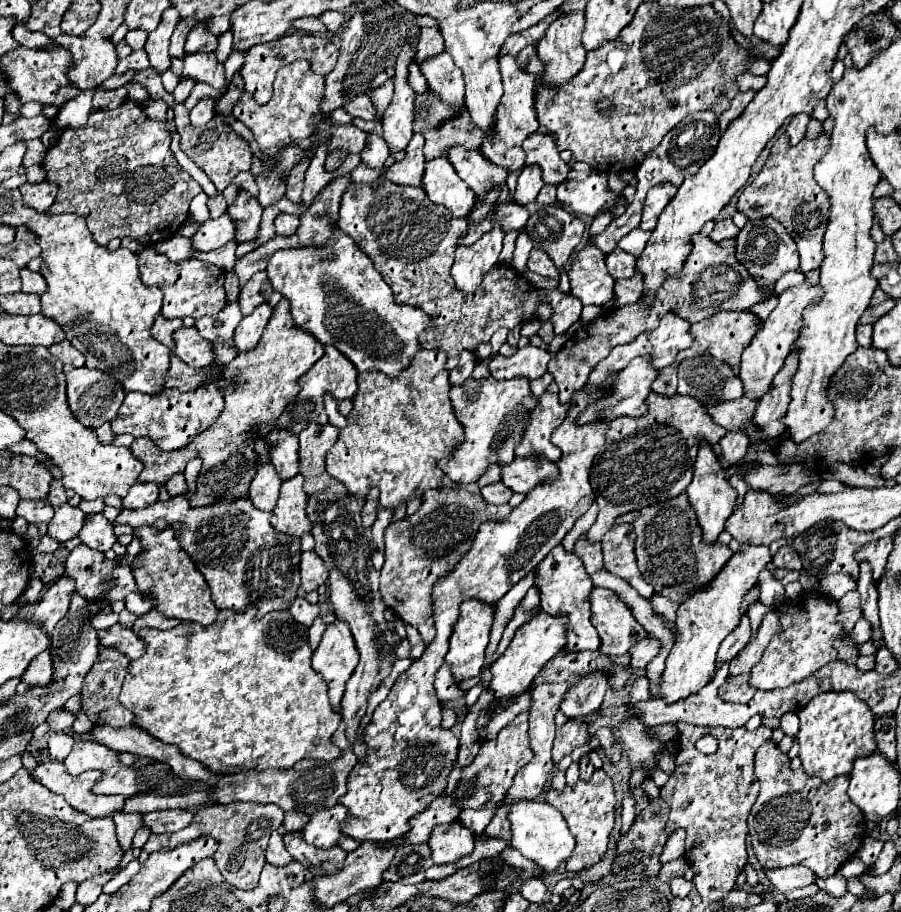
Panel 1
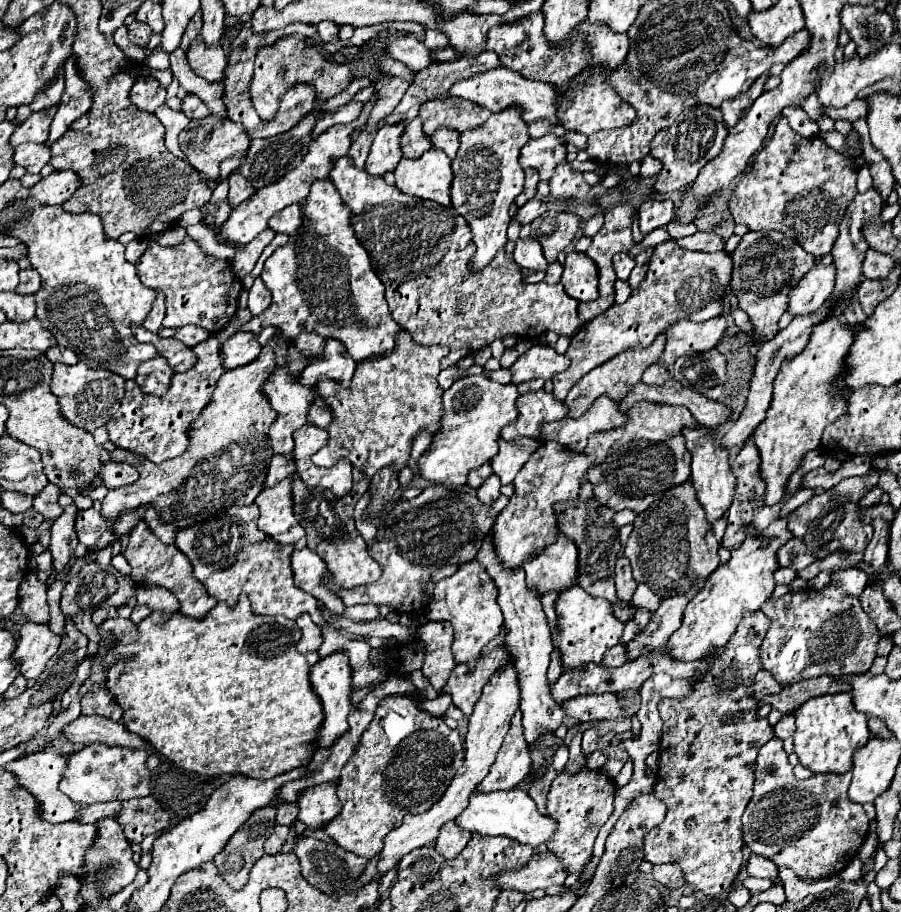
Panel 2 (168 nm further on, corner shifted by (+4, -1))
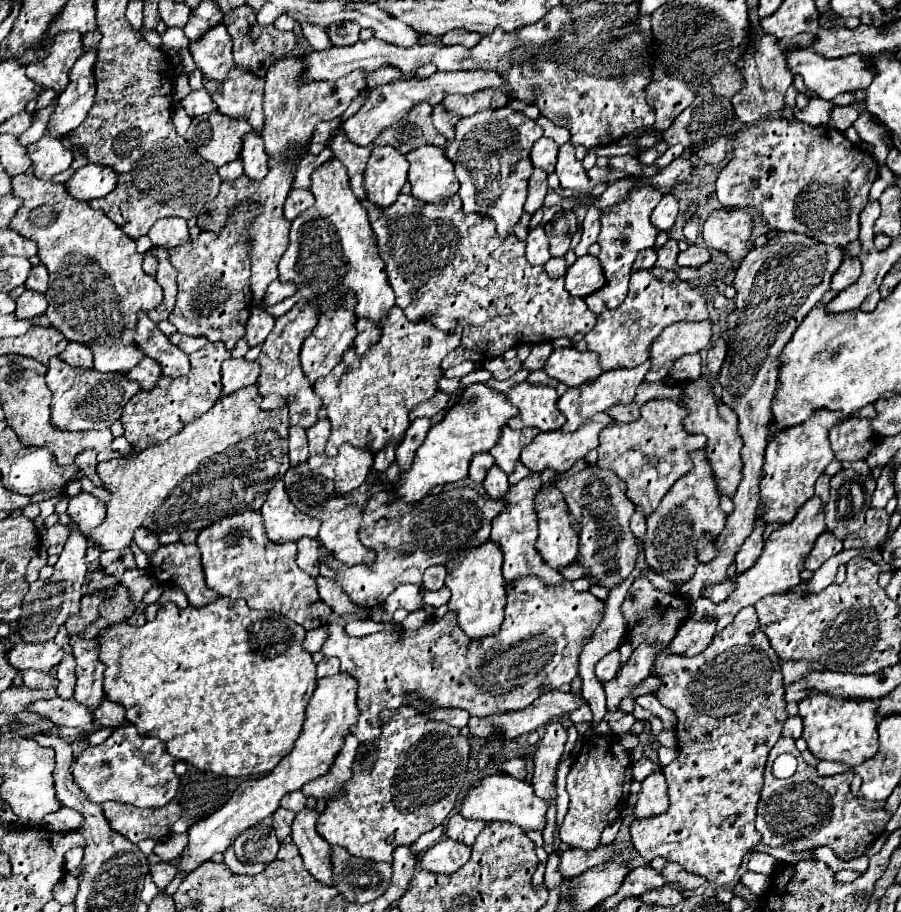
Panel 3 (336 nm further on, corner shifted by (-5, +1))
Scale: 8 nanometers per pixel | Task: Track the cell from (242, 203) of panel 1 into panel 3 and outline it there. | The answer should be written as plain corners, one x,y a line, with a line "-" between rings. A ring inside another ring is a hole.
252,130
246,134
244,142
242,142
242,154
240,154
240,160
244,164
244,172
260,182
266,174
268,174
268,156
264,152
264,142
262,142
262,136

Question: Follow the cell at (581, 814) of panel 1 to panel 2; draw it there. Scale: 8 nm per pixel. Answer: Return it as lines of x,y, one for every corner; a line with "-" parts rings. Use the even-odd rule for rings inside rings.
583,768
577,774
563,772
553,780
547,798
547,812
559,822
559,828
549,840
547,848
561,860
567,874
581,872
589,862
597,832
613,814
613,798
615,798
615,784
609,782
601,770

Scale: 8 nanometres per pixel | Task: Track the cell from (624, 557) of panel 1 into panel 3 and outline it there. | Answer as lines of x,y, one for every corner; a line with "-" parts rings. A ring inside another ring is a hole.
648,578
634,580
620,608
626,622
626,638
630,640
632,648
638,648
642,642
660,646
650,670
652,676
660,678
660,688
654,692
654,696
678,718
678,758
662,768
662,774
668,782
670,806
662,816
634,818
630,824
630,836
636,852
646,862
662,856
668,862
676,862
684,870
704,876
708,878
708,882
722,886
734,880
744,854
748,854
760,842
760,834
754,828
754,818
762,788
762,774
768,754
780,738
780,730
788,718
788,712
780,660
770,646
766,634
758,626
754,606
742,608
742,612
736,614
734,622
720,630
702,654
696,654
692,658
678,656
668,650
670,640
676,636
680,624
688,616
688,608
690,600
684,600
680,592
662,592
654,588

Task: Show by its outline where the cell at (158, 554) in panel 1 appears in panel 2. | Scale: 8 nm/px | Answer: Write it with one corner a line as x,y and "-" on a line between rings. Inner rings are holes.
141,520
129,534
129,546
123,554
131,566
131,580
135,584
143,584
143,586
161,586
161,588
167,588
171,590
181,608
179,612
189,616
189,618
203,618
217,602
205,592
205,586
201,582
195,580
193,576
193,570
191,570
191,564
187,560
185,554
181,554
181,550
177,550
173,544
163,544
147,526
145,520

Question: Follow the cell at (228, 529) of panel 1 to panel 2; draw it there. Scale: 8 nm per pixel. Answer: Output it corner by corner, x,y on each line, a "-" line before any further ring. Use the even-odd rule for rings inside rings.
257,504
231,506
213,520
177,530
175,546
189,558
195,578
217,602
233,606
239,594
245,592
255,614
283,614
295,620
299,614
307,612
315,624
323,624
325,620
319,614
317,600
293,584
293,546
277,544
271,536
265,536
265,532
257,528
257,516

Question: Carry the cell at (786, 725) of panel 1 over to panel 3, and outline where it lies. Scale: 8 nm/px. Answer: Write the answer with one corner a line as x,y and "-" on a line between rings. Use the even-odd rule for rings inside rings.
792,716
784,722
784,728
782,728
782,736
790,736
794,740
798,740
802,736
802,718
800,716

